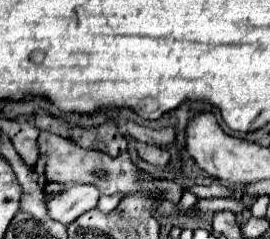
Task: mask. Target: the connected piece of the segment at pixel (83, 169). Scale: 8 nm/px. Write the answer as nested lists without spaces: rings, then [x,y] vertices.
[[[43,130],[39,134],[37,148],[39,148],[39,160],[33,166],[33,170],[39,174],[39,182],[41,182],[41,188],[45,194],[65,192],[67,188],[71,188],[75,184],[83,184],[83,182],[95,184],[101,190],[101,194],[131,194],[131,192],[139,192],[139,190],[143,190],[143,192],[149,190],[151,196],[155,196],[155,198],[163,196],[165,200],[171,200],[171,202],[179,202],[179,198],[183,194],[183,186],[175,184],[173,180],[157,180],[149,174],[141,174],[141,178],[139,178],[137,166],[131,162],[131,158],[127,154],[111,158],[105,152],[85,150],[79,144],[75,144],[73,140],[51,134],[47,130]]]

